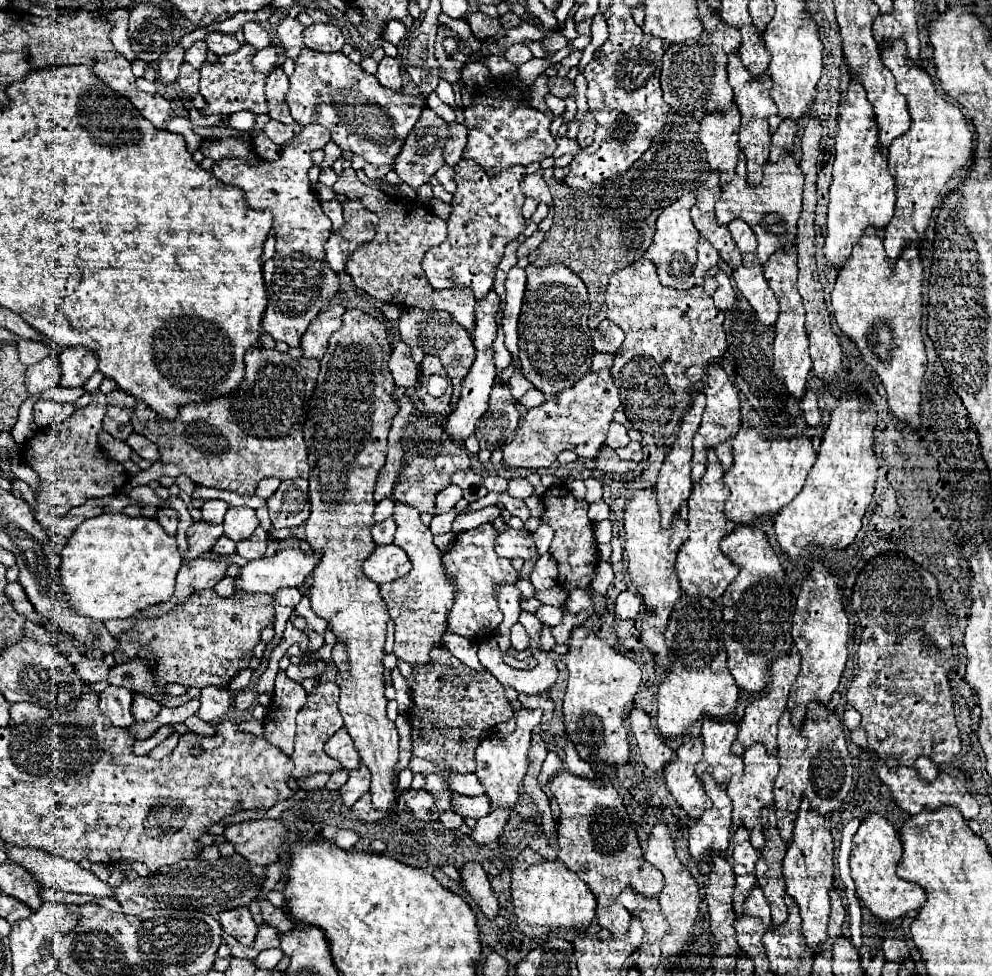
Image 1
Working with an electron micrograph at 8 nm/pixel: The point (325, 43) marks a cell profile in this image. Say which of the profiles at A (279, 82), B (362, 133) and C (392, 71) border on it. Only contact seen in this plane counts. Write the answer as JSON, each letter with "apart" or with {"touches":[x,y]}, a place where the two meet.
{"A":"apart","B":{"touches":[320,51]},"C":"apart"}

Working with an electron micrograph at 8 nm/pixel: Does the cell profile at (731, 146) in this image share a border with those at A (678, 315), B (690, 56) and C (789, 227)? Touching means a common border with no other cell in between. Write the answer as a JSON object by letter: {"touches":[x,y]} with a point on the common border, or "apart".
{"A":"apart","B":{"touches":[716,110]},"C":{"touches":[735,171]}}

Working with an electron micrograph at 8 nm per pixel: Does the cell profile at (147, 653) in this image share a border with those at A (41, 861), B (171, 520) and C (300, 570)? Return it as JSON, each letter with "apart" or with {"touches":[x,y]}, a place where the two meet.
{"A":"apart","B":"apart","C":{"touches":[254,592]}}

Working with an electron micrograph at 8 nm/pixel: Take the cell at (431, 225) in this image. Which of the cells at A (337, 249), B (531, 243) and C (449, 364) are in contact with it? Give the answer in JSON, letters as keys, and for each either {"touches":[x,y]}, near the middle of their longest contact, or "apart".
{"A":{"touches":[376,226]},"B":"apart","C":{"touches":[442,311]}}

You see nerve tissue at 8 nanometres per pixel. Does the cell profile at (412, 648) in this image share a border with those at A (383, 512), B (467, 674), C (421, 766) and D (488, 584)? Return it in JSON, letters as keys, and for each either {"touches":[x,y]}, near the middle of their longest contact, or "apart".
{"A":{"touches":[393,508]},"B":{"touches":[428,656]},"C":"apart","D":{"touches":[454,589]}}

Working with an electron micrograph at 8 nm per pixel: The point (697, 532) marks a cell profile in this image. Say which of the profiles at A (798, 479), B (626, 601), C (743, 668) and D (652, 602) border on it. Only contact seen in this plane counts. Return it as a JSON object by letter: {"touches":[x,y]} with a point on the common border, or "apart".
{"A":{"touches":[727,497]},"B":"apart","C":{"touches":[729,560]},"D":{"touches":[675,558]}}

